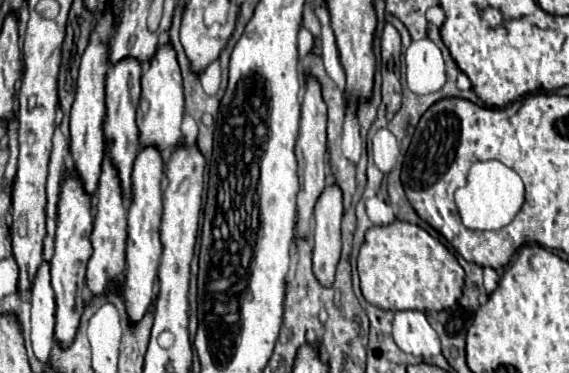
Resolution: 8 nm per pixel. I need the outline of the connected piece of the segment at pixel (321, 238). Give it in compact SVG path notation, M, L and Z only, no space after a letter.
M330 182L314 208L314 252L312 270L322 286L332 286L336 264L340 260L340 220L342 220L342 194Z

